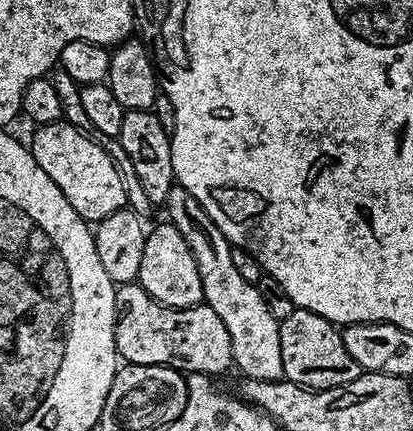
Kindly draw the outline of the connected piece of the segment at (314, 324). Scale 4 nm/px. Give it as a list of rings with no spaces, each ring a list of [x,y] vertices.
[[[297,307],[290,317],[280,320],[282,337],[282,369],[284,378],[299,387],[309,387],[311,391],[334,389],[346,385],[362,374],[358,361],[350,357],[346,345],[342,345],[341,328],[318,313],[310,313]]]

